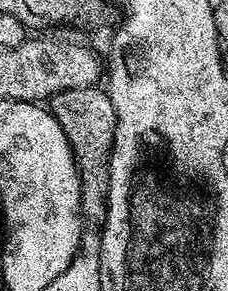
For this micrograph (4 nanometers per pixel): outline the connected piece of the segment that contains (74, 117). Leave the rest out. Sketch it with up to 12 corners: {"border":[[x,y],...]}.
{"border":[[99,86],[50,98],[79,169],[81,215],[102,225],[115,111]]}

